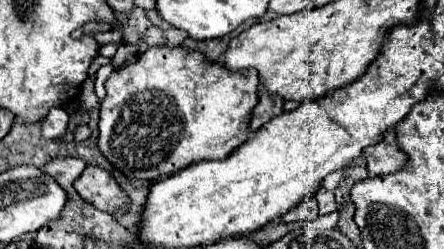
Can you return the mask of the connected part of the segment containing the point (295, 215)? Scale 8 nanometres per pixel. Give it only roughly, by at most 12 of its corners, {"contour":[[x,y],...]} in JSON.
{"contour":[[313,196],[281,216],[281,222],[312,221],[318,216]]}

